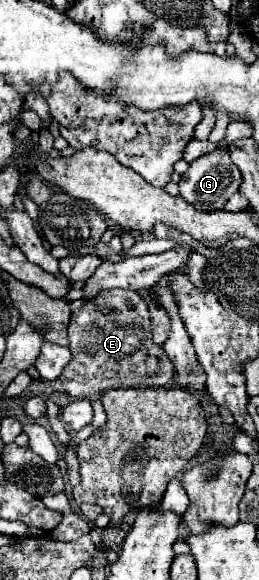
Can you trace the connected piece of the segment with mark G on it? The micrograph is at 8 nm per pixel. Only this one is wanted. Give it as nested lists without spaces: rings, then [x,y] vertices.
[[[216,149],[190,163],[190,169],[180,179],[180,197],[200,211],[218,211],[238,191],[240,183],[240,169],[232,163],[228,149]]]

